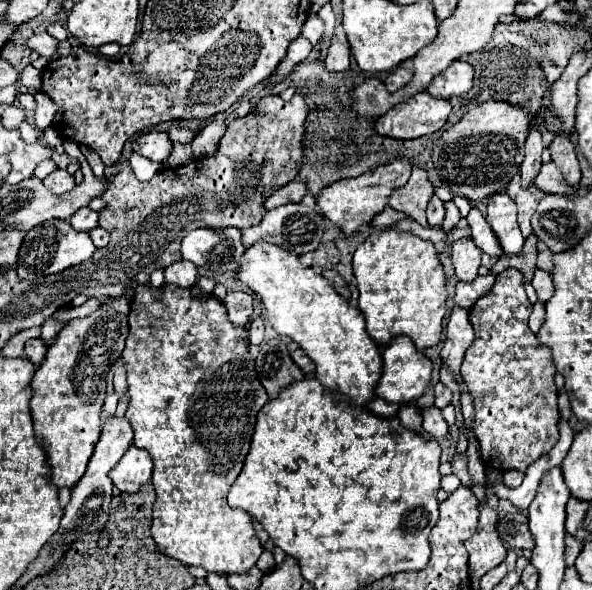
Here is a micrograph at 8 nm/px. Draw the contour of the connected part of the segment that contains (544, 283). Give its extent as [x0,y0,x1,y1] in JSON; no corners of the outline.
[531,270,553,302]

